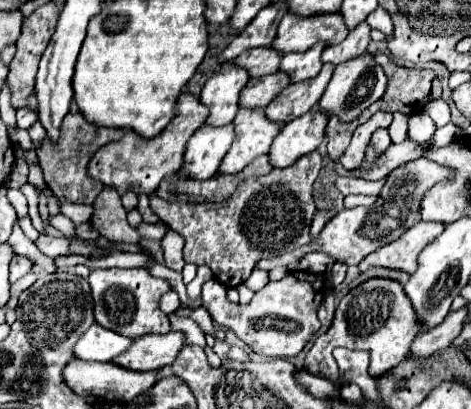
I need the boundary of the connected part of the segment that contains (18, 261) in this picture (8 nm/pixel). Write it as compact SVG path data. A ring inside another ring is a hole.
M14 255L10 259L10 281L18 281L22 275L26 275L28 271L32 271L32 263L26 257Z

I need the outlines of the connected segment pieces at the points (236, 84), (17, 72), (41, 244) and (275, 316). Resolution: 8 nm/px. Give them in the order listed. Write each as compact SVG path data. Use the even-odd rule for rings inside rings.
M230 63L222 65L220 71L206 81L200 95L200 101L210 109L206 125L222 127L234 119L238 111L238 95L246 83L248 83L246 71Z
M46 3L42 7L38 7L32 15L24 17L24 23L22 23L22 35L20 39L16 41L16 55L12 59L12 63L9 65L9 72L7 75L7 83L11 90L11 105L14 109L24 109L28 107L28 97L34 93L34 75L38 71L38 61L50 41L50 37L54 35L56 31L56 21L60 17L60 11L62 11L62 5L56 5L56 3Z
M40 235L34 245L40 249L40 253L48 255L48 257L58 257L62 255L62 251L66 251L66 247L70 245L70 239L54 239L54 237L46 237Z
M296 271L288 273L284 279L270 281L264 289L256 291L252 301L246 305L232 303L226 297L224 285L216 279L210 279L202 285L202 301L204 307L210 311L212 319L222 327L232 329L254 353L288 359L298 355L312 339L312 335L316 335L320 329L320 321L316 315L320 303L316 301L316 291L306 277L310 277L310 273ZM246 309L250 313L250 321L246 319Z

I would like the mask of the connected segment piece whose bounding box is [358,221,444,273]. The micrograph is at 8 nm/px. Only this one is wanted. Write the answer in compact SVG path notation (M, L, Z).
M418 221L400 239L396 239L390 245L384 245L382 249L364 257L358 265L358 269L362 273L362 271L368 271L370 267L386 267L386 269L398 269L404 273L414 273L416 265L418 265L418 253L428 243L432 243L442 231L444 231L444 227L440 223Z

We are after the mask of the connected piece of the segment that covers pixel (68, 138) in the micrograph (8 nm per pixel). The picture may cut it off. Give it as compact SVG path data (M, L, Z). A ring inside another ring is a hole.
M72 103L72 109L70 109L70 115L66 115L66 119L62 121L62 139L58 141L58 147L54 147L54 143L50 143L48 139L44 141L44 145L38 151L38 159L40 159L40 167L44 171L44 181L48 185L48 189L52 191L52 195L64 203L64 201L70 201L70 203L94 203L94 199L100 195L100 191L104 189L102 183L94 183L94 179L90 179L86 175L86 163L90 161L90 157L106 143L110 141L116 141L124 135L124 131L118 131L114 127L94 127L92 123L86 123L86 119L82 119L82 115L78 115L78 107L74 107Z

